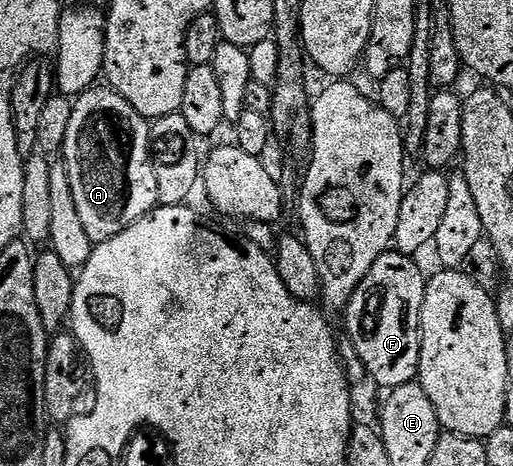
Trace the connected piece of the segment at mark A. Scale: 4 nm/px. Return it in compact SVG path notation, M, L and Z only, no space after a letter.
M91 88L79 95L73 103L71 123L68 124L67 140L63 144L61 157L68 168L68 180L72 180L72 196L76 196L76 212L84 223L91 243L111 242L137 222L155 213L159 205L156 188L156 172L150 153L151 123L124 100L115 90Z

